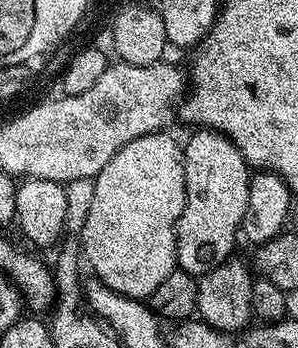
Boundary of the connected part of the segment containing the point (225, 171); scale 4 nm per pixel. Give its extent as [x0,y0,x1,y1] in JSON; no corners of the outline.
[177,128,251,276]

